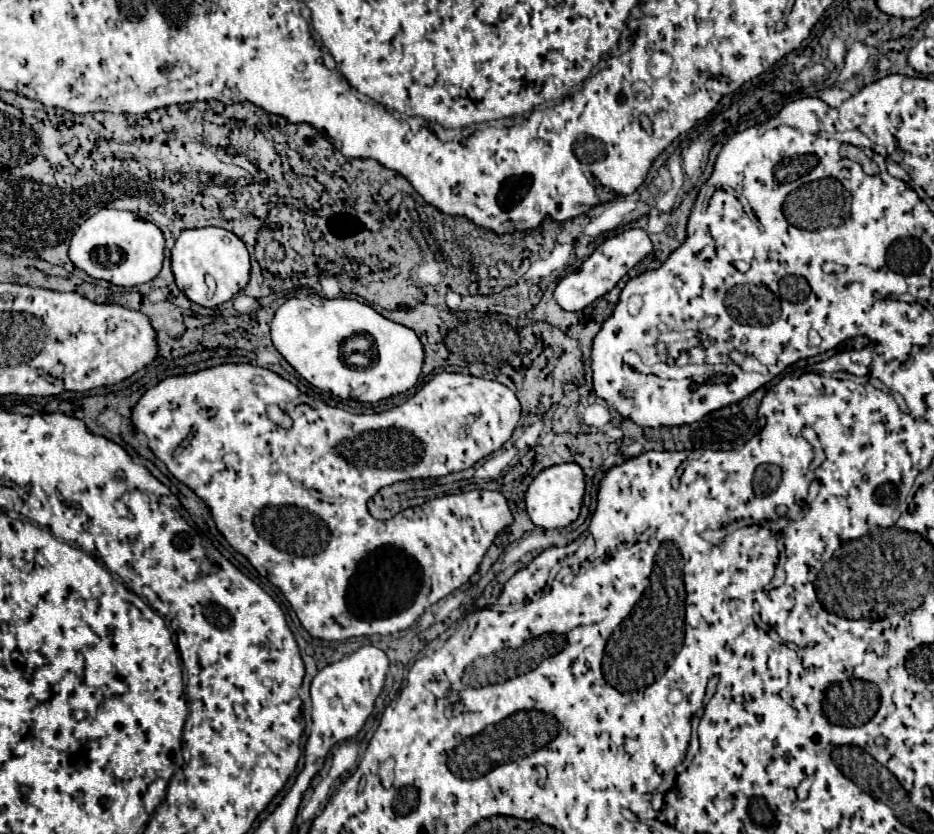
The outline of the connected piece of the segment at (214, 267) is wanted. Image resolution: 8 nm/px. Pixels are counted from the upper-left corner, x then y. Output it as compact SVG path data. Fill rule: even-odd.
M212 226L212 228L184 230L172 248L172 272L176 278L176 286L186 294L188 300L206 308L214 308L228 302L248 284L250 256L244 242L236 234L224 228ZM206 274L210 274L216 280L216 292L212 298L206 296L206 284L204 284Z

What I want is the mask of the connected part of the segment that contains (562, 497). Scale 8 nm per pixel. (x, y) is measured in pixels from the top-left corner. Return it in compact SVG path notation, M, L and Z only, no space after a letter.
M556 464L542 470L526 490L526 510L530 520L540 528L564 528L572 524L582 506L584 474L578 464Z

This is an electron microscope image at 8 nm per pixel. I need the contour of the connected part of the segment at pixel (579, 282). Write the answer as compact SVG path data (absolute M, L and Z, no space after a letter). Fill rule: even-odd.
M628 228L628 230L622 230L610 238L606 238L584 262L582 266L562 278L554 290L554 300L558 302L560 308L564 310L570 310L570 312L576 312L576 310L584 310L588 304L592 304L596 298L604 296L606 292L610 292L618 280L632 268L636 266L648 252L652 250L652 242L648 238L648 232L642 230L642 228Z

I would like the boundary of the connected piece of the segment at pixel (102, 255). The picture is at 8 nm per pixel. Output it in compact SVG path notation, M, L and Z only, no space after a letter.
M102 208L72 236L68 256L72 264L84 270L90 278L108 280L116 286L138 286L158 276L164 260L164 236L158 226L142 220L134 212Z

